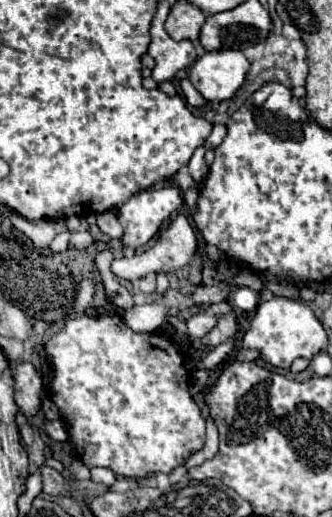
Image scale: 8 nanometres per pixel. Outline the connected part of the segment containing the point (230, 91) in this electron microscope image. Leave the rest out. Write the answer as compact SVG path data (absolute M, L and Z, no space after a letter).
M240 50L206 52L192 64L188 78L204 100L222 102L232 98L244 84L248 68L250 62Z

